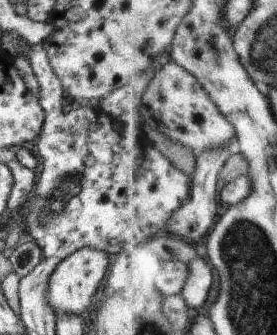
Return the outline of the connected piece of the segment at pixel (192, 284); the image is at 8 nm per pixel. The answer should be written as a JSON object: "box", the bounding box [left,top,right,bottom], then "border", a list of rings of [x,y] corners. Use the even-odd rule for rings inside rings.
{"box":[181,256,216,313],"border":[[[205,256],[190,262],[188,268],[190,269],[190,278],[188,278],[186,288],[181,295],[186,298],[188,306],[195,313],[196,310],[202,310],[208,304],[208,300],[212,296],[212,286],[214,286],[216,276],[214,276],[214,270],[210,268]]]}

